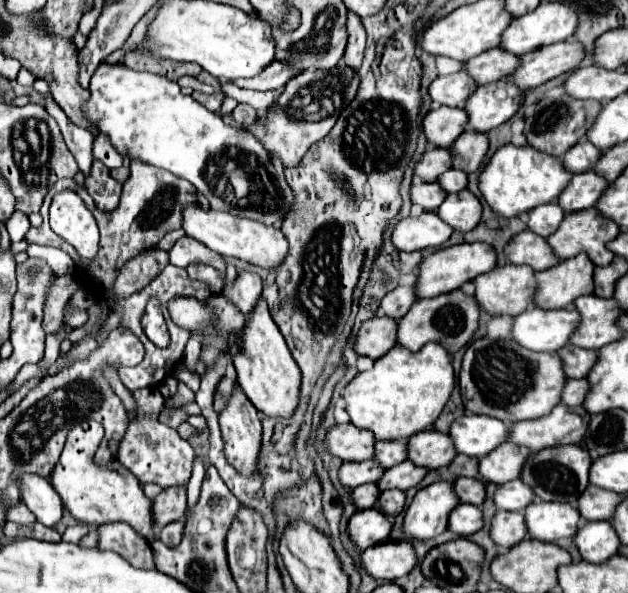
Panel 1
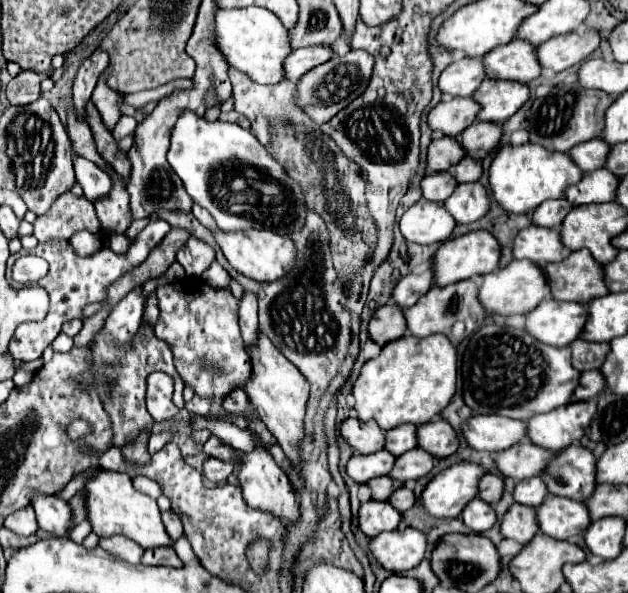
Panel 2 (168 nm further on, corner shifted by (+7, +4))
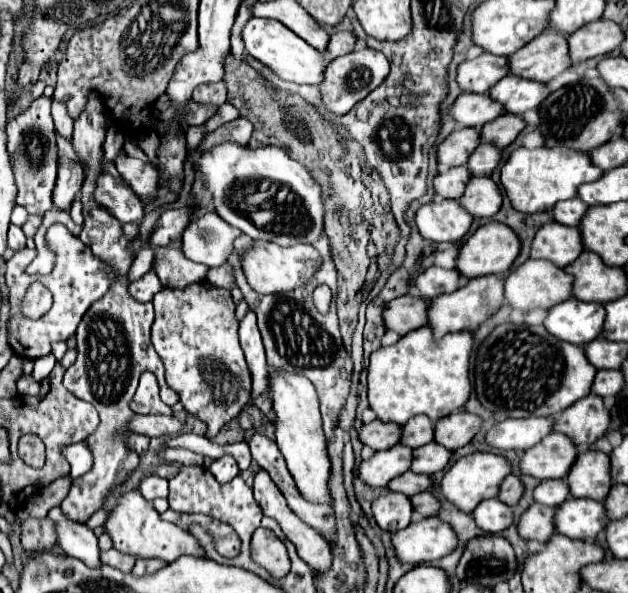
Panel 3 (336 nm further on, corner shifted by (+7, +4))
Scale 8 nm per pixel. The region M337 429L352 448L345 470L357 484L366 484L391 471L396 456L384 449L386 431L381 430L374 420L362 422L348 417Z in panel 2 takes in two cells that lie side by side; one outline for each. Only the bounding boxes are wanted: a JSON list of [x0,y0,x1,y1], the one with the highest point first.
[[337,417,386,455],[346,449,395,484]]

